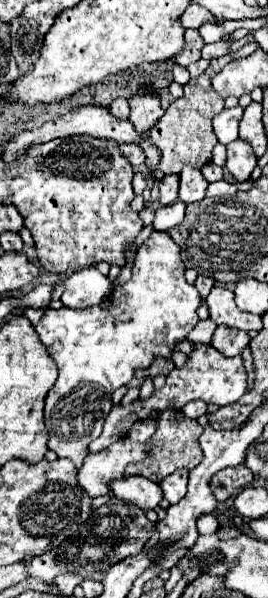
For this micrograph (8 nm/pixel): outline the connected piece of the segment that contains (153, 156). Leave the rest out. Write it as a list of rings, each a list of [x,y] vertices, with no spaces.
[[[141,142],[139,146],[143,148],[143,152],[145,152],[145,156],[147,156],[147,168],[155,170],[157,164],[159,164],[159,150],[157,150],[153,144],[149,144],[149,142]]]

